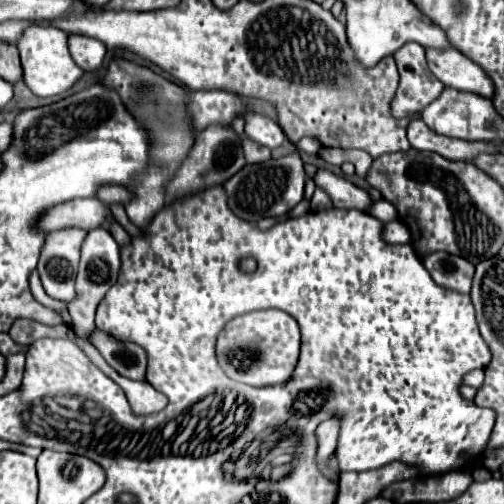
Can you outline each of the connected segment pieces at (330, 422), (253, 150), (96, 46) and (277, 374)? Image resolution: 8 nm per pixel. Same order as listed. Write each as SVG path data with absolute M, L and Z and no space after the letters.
M331 417L327 421L323 421L317 427L317 437L319 437L319 447L317 447L317 455L319 455L319 469L323 471L323 475L331 477L331 471L327 469L325 461L327 457L335 451L337 447L337 439L339 439L339 429L341 429L341 419L339 417Z
M251 139L243 141L243 151L245 151L245 159L247 163L263 163L267 159L271 159L271 149L263 147Z
M69 35L69 53L83 71L97 71L105 59L105 45L87 35Z
M279 309L245 313L231 319L217 337L217 359L221 369L235 381L265 387L291 377L299 359L299 327L291 315Z

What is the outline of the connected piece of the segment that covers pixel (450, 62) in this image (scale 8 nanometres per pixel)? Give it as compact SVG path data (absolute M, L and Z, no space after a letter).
M427 49L427 63L431 73L445 83L445 87L471 91L483 97L493 97L493 83L483 73L479 65L475 65L471 59L463 57L457 49Z

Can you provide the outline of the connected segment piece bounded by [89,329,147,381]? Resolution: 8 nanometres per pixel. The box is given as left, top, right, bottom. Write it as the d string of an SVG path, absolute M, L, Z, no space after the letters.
M93 329L89 341L99 349L105 361L123 377L143 381L147 369L147 353L137 343L127 343L111 337L101 329Z

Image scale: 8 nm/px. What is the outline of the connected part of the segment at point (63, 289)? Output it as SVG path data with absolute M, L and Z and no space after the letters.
M59 229L47 235L37 263L45 293L57 301L75 297L75 275L79 267L79 249L87 231Z

